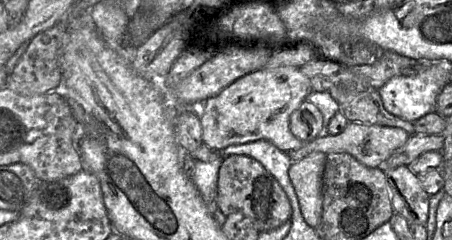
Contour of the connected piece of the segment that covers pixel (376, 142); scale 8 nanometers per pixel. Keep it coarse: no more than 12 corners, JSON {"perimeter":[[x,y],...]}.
{"perimeter":[[349,122],[287,153],[348,153],[375,168],[410,135],[398,127]]}

